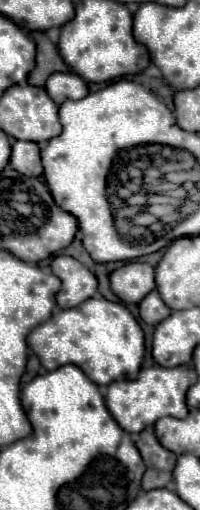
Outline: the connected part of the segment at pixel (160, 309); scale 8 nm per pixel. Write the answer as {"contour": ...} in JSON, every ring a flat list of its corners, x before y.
{"contour":[[152,290,142,302,139,303,139,316,146,324,156,326,158,322,162,322,164,318,168,318,172,310,162,302,162,298,158,296,156,290]]}

